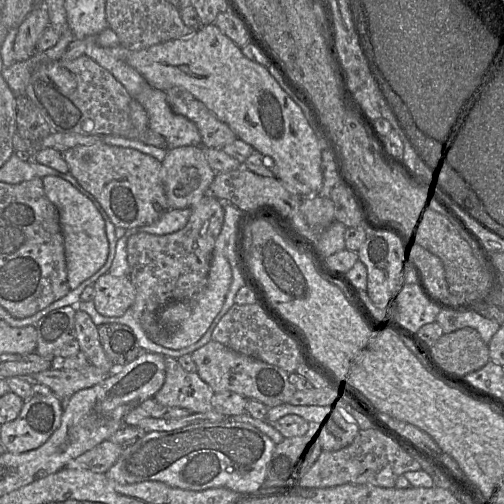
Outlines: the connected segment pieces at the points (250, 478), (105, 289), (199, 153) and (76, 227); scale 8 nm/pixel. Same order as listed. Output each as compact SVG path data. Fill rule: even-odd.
M235 421L188 424L172 431L155 431L123 448L106 476L120 484L158 481L188 491L228 488L242 494L262 489L276 444L259 429Z
M102 275L94 284L94 306L105 317L121 317L135 300L135 289L127 276Z
M203 146L168 149L161 163L168 209L190 208L209 193L216 173L205 158Z
M45 176L42 181L47 198L59 212L64 239L67 281L70 290L73 290L93 276L107 260L109 243L105 232L105 222L92 201L68 181L57 176Z

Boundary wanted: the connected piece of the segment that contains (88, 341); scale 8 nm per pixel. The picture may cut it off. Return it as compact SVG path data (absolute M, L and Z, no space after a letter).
M77 310L75 313L75 332L80 351L85 354L89 363L104 372L112 373L114 366L102 348L97 326L84 311Z

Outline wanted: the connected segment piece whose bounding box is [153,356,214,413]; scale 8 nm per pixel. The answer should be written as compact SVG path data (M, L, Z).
M164 357L165 381L153 399L163 406L178 407L191 413L204 413L213 409L213 391L197 372L183 369L177 359Z

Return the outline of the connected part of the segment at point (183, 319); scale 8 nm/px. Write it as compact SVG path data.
M214 252L204 288L193 298L175 300L160 308L156 314L143 314L142 328L154 343L168 349L179 350L196 343L205 334L220 312L232 281L232 269L228 260Z

